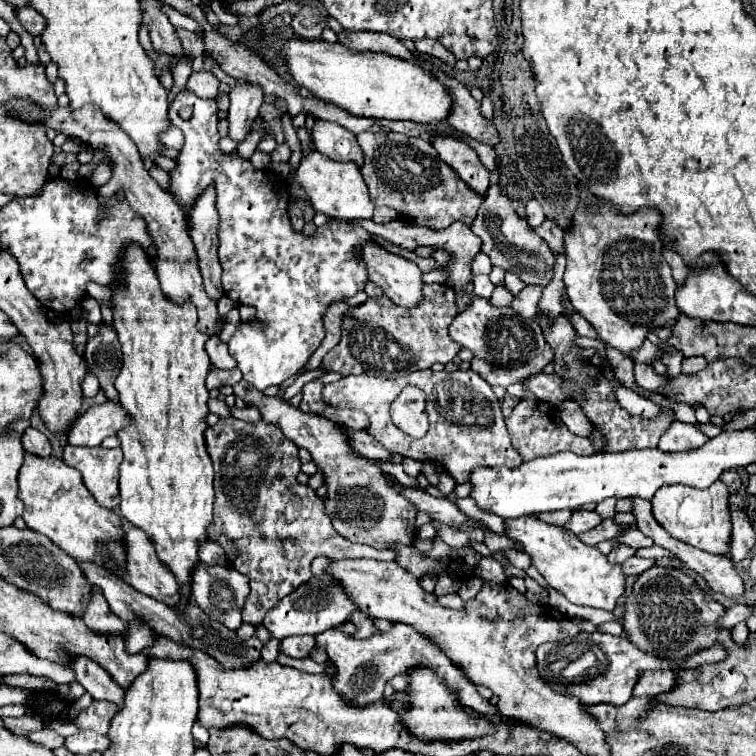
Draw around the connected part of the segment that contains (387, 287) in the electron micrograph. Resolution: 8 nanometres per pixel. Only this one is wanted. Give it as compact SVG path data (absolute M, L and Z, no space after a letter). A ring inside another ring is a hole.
M376 244L376 246L366 246L366 268L370 270L370 280L374 284L378 284L394 304L404 306L404 308L414 308L420 304L424 280L422 280L420 268L414 262L410 262L394 252L388 252L386 248Z

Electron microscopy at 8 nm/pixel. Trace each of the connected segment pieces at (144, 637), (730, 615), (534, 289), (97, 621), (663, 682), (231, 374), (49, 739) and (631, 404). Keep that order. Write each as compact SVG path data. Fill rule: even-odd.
M132 622L128 632L126 632L126 650L128 652L142 652L144 648L148 648L156 638L156 632L150 630L146 624L142 622Z
M734 604L718 620L718 630L730 630L730 628L734 628L738 622L746 620L746 614L750 614L750 606L746 606L746 604Z
M526 286L514 297L510 307L522 318L534 318L543 289L543 286Z
M96 586L94 590L90 590L90 602L88 602L84 616L86 616L86 626L90 626L90 630L98 634L118 636L124 632L124 622L116 614L112 614L106 598Z
M648 670L634 686L634 696L660 696L676 686L674 670Z
M214 368L208 374L206 388L214 390L214 388L220 388L220 386L234 386L240 380L242 380L242 372L238 368L234 368L234 370L218 370L218 368Z
M44 728L44 730L36 730L36 732L30 732L28 738L30 738L32 742L36 742L36 744L42 744L42 746L50 748L50 750L60 748L60 746L64 744L64 738L58 736L54 730L48 730L48 728Z
M618 388L618 390L616 390L616 398L618 398L618 402L620 402L626 410L630 410L630 414L654 416L654 414L660 410L660 406L656 406L652 400L640 396L640 394L636 394L636 392L628 390L628 388Z

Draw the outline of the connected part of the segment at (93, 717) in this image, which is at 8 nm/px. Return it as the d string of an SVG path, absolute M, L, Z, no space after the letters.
M94 702L90 708L80 712L80 716L76 718L74 724L80 730L94 730L98 734L108 734L110 720L114 718L116 712L118 712L118 708L114 708L112 702Z

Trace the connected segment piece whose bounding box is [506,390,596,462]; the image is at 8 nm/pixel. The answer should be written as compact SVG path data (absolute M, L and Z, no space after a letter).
M524 390L524 398L518 402L518 406L512 410L512 414L506 418L506 428L512 438L512 446L520 452L524 462L540 458L540 456L550 456L562 450L570 450L580 456L592 456L596 454L596 448L590 444L588 438L580 438L572 434L562 420L558 418L558 412L554 406L548 406L546 402L538 400L530 390Z

